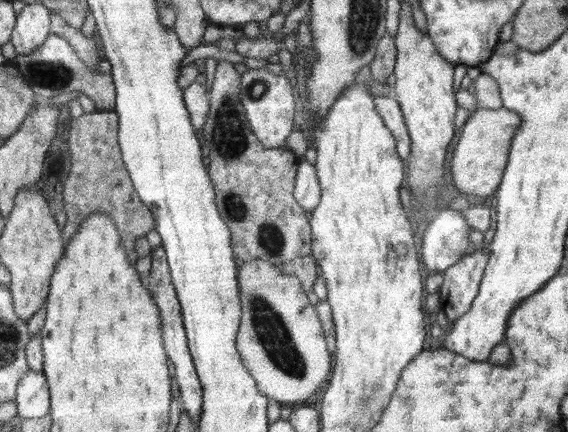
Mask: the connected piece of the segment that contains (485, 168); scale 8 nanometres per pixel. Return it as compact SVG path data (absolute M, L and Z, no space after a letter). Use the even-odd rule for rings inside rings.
M477 107L466 118L460 137L454 145L452 159L450 159L450 175L452 185L465 195L478 195L489 203L499 184L512 136L520 123L520 118L513 112L499 107L498 109L484 109Z

